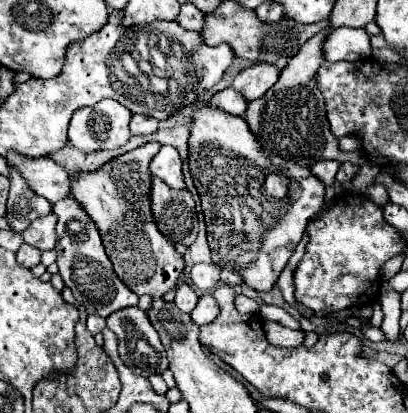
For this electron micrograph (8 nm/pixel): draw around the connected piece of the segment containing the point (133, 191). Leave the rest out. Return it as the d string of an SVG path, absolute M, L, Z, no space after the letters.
M157 142L143 144L141 148L135 148L107 162L97 172L79 174L77 178L73 178L71 188L73 198L79 198L79 204L95 220L103 236L107 256L113 262L115 274L137 296L149 294L153 298L179 288L185 272L183 256L177 254L175 246L155 228L155 222L151 220L149 164L155 152L159 152L159 148L161 146Z

